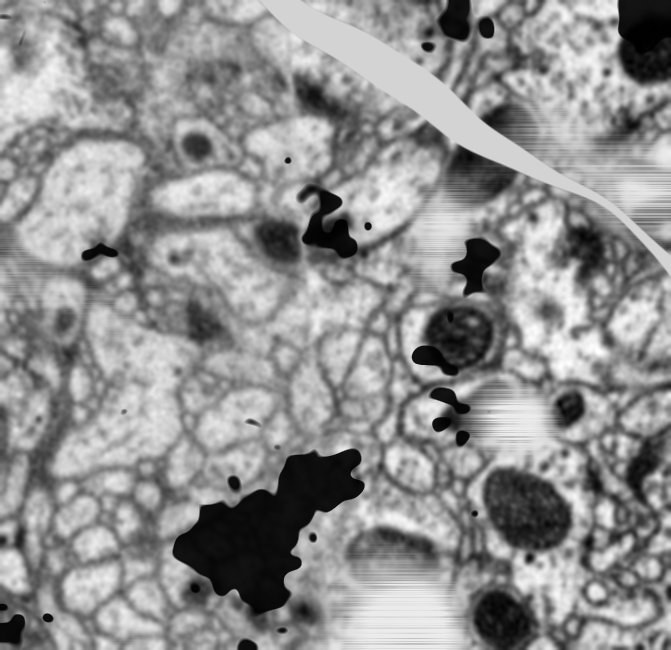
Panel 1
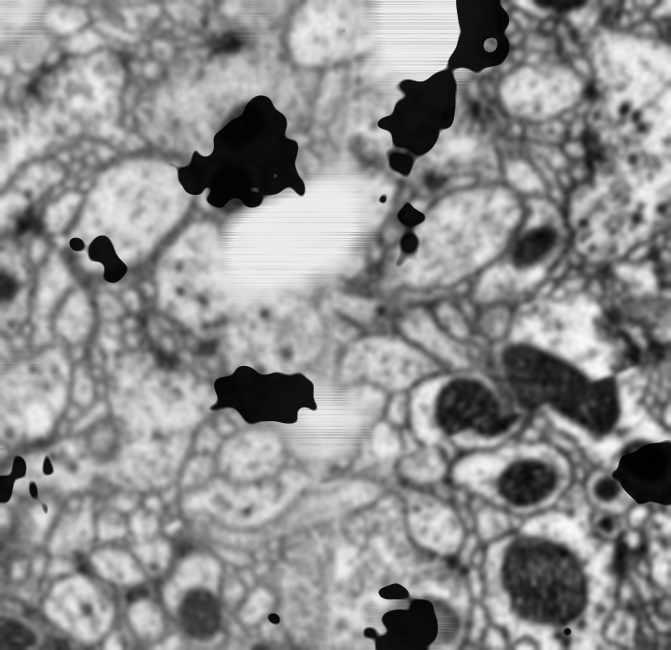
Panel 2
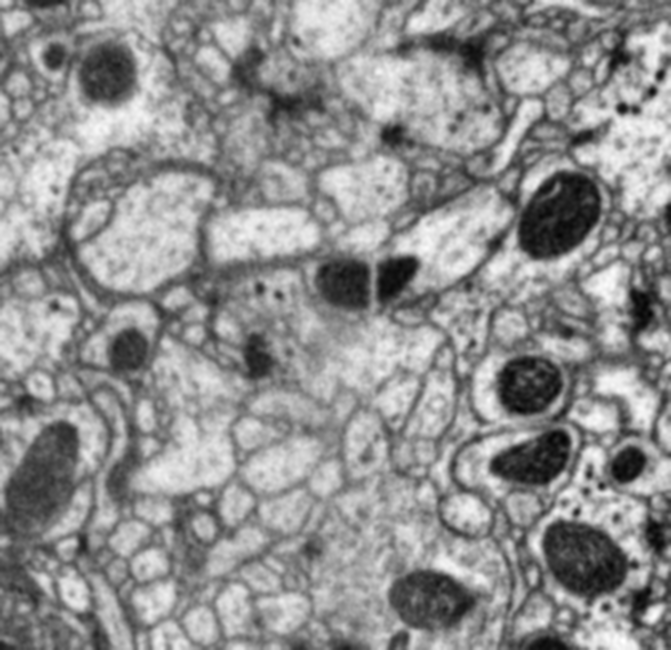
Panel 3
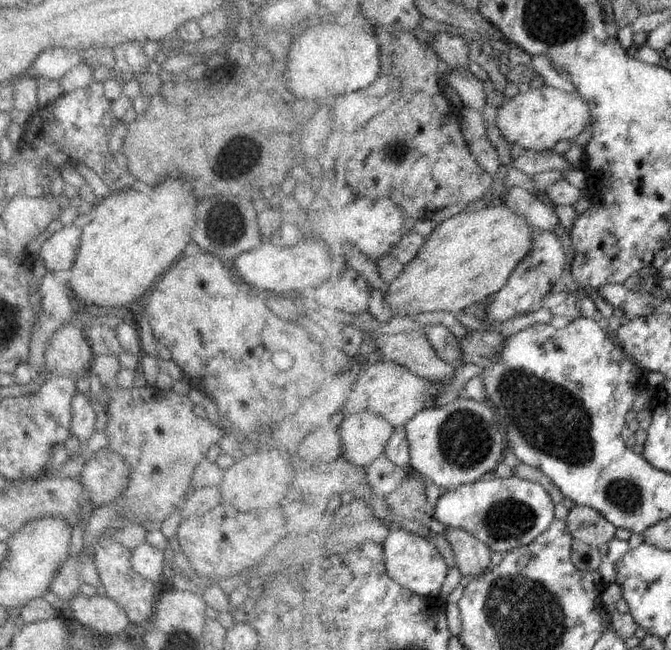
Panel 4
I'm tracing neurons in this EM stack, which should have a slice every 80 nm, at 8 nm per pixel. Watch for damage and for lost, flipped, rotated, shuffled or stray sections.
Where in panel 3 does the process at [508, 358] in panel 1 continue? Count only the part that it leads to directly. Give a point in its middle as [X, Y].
[595, 416]

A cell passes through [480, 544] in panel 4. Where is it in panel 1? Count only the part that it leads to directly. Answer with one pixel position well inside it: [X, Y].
[464, 461]

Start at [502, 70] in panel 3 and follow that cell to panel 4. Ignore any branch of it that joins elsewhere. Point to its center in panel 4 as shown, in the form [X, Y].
[537, 121]

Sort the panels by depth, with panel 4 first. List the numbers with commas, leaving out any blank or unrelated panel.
4, 2, 1, 3

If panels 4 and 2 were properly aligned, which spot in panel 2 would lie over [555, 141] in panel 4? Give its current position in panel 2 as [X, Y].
[560, 111]

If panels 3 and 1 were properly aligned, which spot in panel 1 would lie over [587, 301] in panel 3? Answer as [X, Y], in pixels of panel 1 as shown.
[518, 248]

